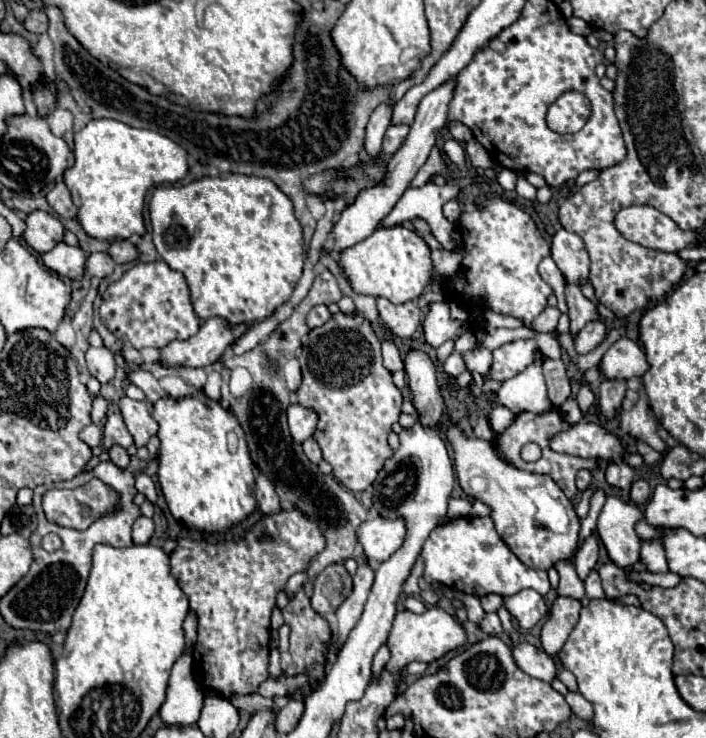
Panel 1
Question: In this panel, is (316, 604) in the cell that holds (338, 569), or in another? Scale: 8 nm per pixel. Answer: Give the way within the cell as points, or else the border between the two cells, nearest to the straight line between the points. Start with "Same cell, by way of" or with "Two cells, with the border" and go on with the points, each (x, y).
Same cell, by way of (324, 586)

